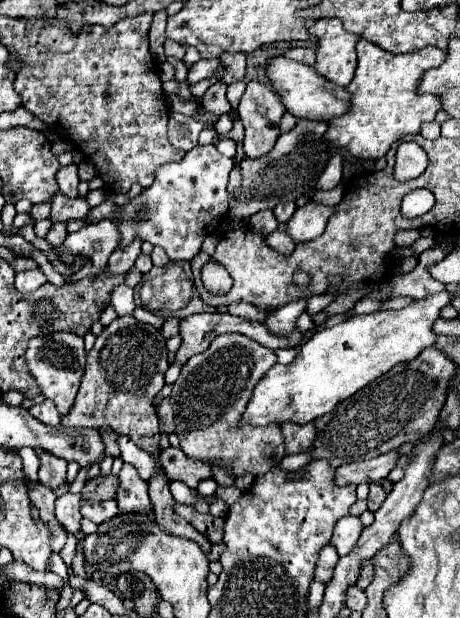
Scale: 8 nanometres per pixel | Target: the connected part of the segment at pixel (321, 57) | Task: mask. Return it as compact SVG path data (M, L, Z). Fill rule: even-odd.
M321 18L309 32L319 38L315 70L327 80L347 86L355 76L355 44L359 36L347 32L339 18Z

